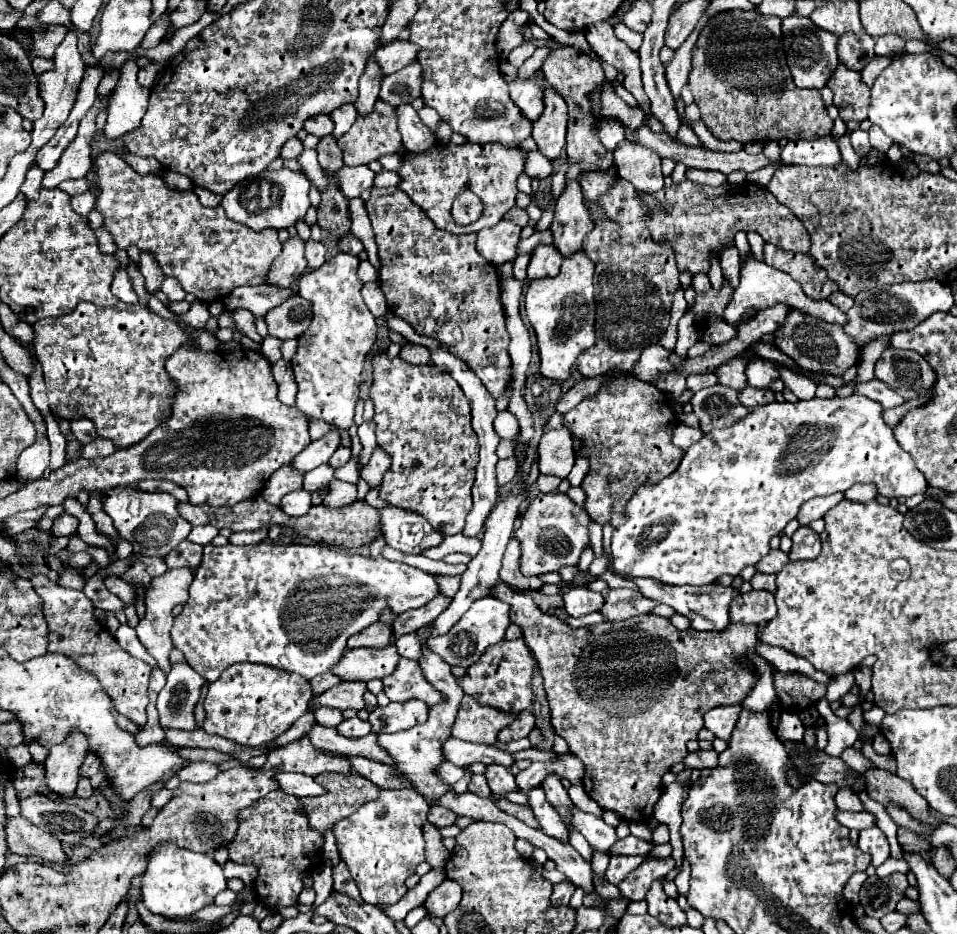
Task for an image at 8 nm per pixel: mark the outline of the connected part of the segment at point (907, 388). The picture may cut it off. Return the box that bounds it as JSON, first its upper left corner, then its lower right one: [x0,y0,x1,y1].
[876,347,936,401]

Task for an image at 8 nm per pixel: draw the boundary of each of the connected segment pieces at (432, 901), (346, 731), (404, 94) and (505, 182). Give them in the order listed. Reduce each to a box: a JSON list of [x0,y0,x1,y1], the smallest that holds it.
[[426,879,462,917],[336,717,372,739],[378,61,424,107],[396,143,526,235]]

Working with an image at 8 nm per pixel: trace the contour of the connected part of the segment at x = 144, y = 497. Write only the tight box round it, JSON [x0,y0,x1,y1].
[102,487,192,557]

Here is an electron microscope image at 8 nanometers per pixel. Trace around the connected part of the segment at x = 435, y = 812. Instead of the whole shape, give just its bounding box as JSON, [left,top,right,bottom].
[428,805,456,829]

